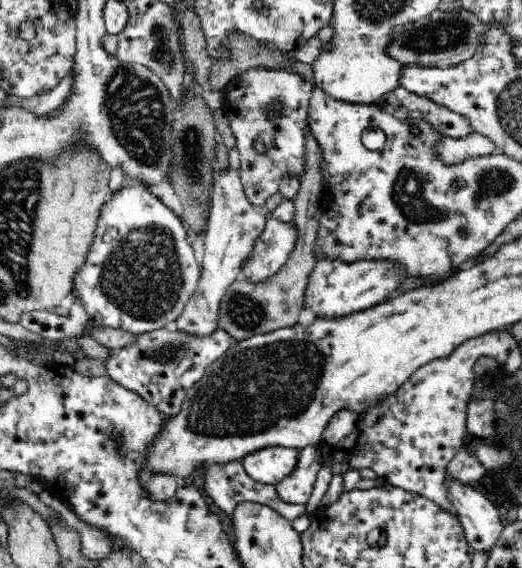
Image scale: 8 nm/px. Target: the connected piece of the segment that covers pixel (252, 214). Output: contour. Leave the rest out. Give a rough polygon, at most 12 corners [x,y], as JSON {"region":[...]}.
{"region":[[239,171],[214,177],[202,274],[175,320],[210,336],[264,232]]}

